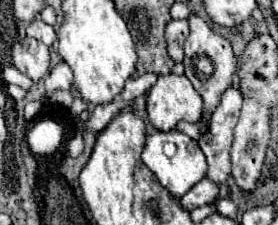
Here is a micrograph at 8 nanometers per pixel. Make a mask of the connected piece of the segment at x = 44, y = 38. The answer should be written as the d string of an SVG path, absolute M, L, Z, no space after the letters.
M34 19L28 27L26 27L26 35L28 37L34 37L46 45L52 45L54 39L56 39L56 33L54 33L54 27L46 25L42 19Z

